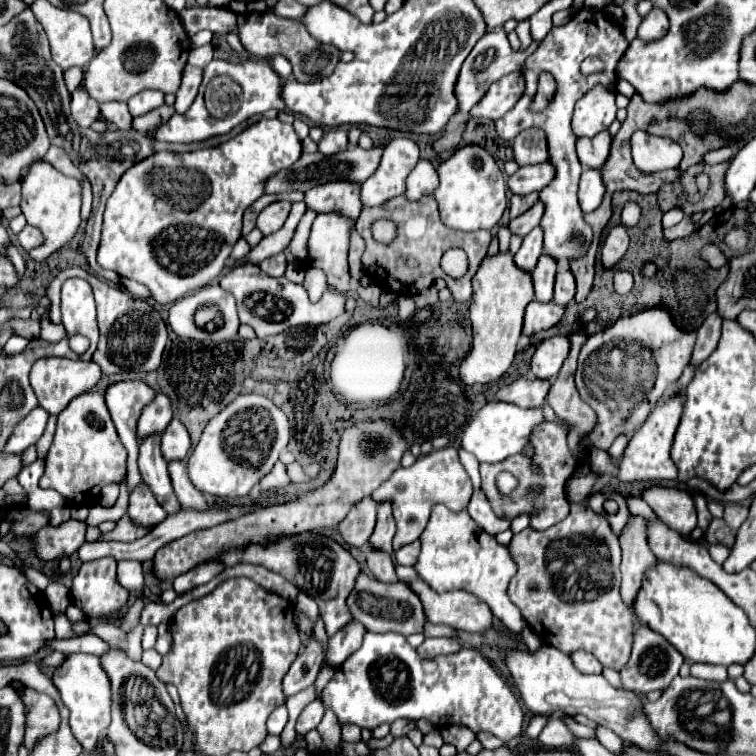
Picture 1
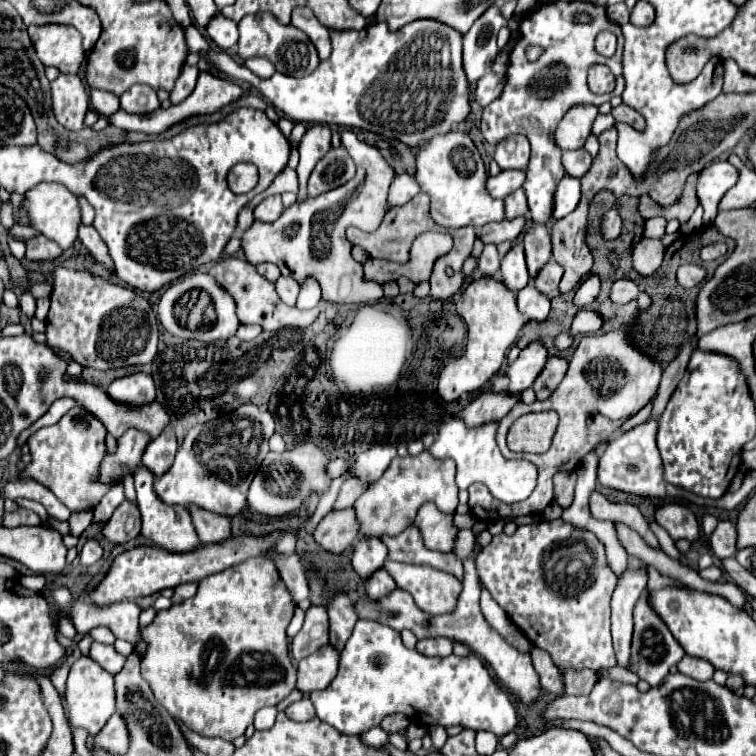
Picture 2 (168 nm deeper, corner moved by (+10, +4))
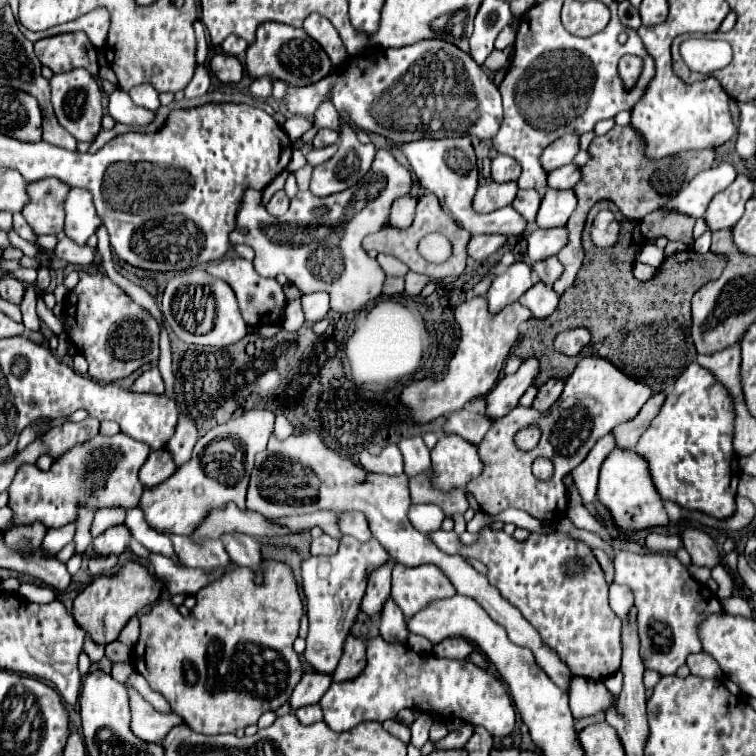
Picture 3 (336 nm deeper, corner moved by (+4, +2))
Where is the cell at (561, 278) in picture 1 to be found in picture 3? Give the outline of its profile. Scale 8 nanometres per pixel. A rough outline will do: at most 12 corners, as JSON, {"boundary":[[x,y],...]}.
{"boundary":[[558,257],[534,263],[538,279],[552,287],[564,267]]}

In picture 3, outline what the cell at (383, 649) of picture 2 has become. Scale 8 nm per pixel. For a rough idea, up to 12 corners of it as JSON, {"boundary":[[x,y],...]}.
{"boundary":[[376,637],[368,665],[320,699],[348,731],[406,707],[506,737],[504,685],[470,661]]}

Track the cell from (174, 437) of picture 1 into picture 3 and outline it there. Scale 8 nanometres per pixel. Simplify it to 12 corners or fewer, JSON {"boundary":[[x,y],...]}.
{"boundary":[[166,449],[152,451],[140,469],[140,483],[156,487],[176,471]]}

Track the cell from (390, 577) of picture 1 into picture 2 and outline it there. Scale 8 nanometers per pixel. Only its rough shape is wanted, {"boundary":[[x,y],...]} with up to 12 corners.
{"boundary":[[386,569],[366,579],[366,593],[378,599],[396,587]]}

